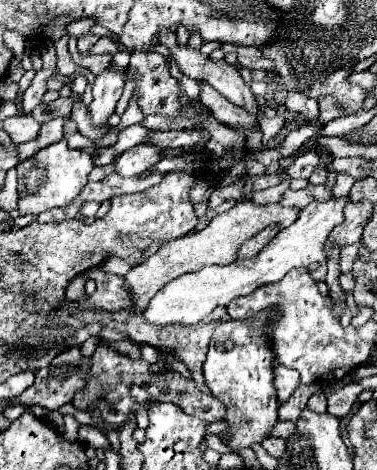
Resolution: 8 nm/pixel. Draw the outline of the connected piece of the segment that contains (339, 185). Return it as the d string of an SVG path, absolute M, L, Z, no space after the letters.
M339 172L339 174L337 174L335 188L333 188L333 196L335 196L335 198L339 198L339 196L347 196L349 190L351 190L351 186L353 186L353 182L355 182L355 178L351 178L349 174Z

